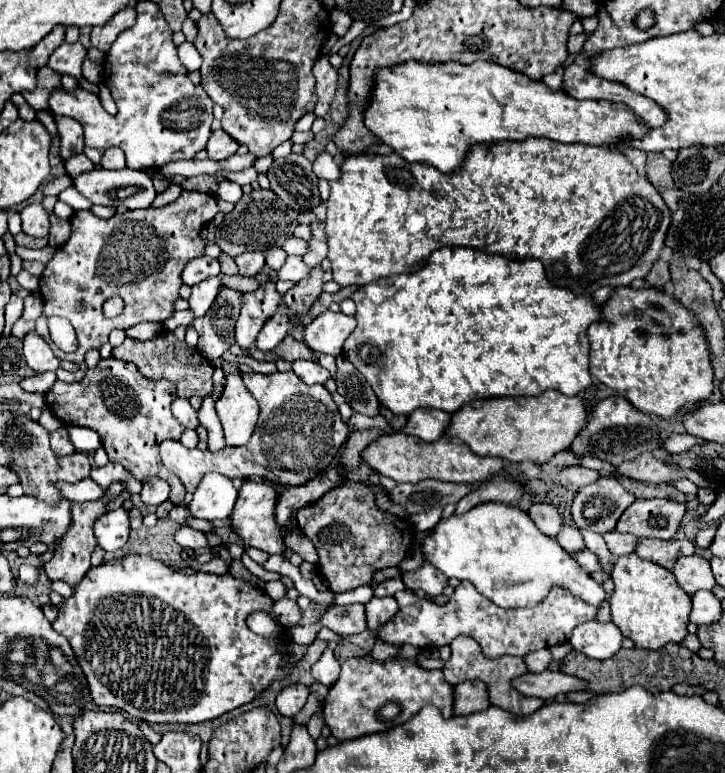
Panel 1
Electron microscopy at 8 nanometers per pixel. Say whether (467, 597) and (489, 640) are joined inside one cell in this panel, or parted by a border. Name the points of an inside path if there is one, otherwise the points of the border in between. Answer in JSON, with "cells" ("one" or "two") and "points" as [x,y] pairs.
{"cells":"one","points":[[479,626]]}

